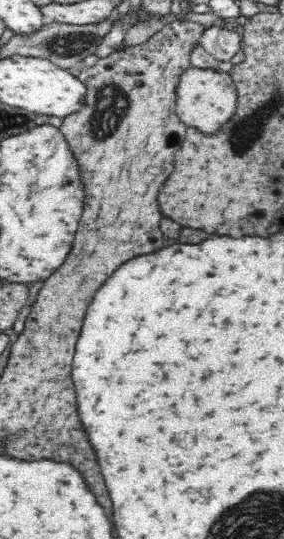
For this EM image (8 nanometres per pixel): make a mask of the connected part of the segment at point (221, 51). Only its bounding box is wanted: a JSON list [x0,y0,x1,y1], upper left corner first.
[198,25,241,61]

